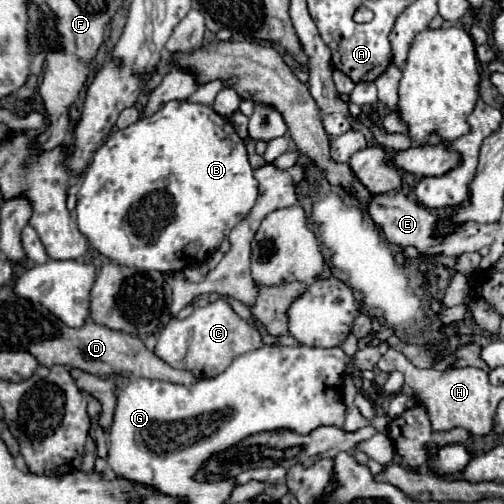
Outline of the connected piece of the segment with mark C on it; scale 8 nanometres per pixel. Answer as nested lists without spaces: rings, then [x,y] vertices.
[[[217,300],[205,308],[195,308],[185,320],[171,320],[159,334],[155,356],[167,362],[171,368],[193,372],[197,378],[213,378],[221,374],[233,362],[233,358],[261,346],[261,334],[241,320],[227,302]]]

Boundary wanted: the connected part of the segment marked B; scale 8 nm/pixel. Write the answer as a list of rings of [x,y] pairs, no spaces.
[[[183,100],[183,102],[165,104],[153,116],[139,118],[135,124],[127,126],[125,130],[115,130],[107,138],[107,142],[95,152],[95,156],[87,168],[87,174],[81,182],[81,188],[77,192],[77,224],[79,224],[79,230],[89,238],[93,248],[97,248],[103,256],[107,256],[109,260],[115,260],[117,264],[125,264],[125,266],[141,268],[141,270],[159,270],[159,272],[183,270],[185,266],[191,266],[195,262],[203,262],[205,258],[209,258],[211,252],[215,252],[219,248],[223,236],[229,236],[229,232],[233,230],[237,220],[241,220],[241,216],[245,216],[245,212],[249,212],[249,208],[253,208],[255,200],[257,200],[257,180],[253,178],[253,170],[247,160],[245,142],[237,136],[233,124],[229,120],[217,116],[217,112],[213,112],[209,106],[189,104],[187,100]]]

